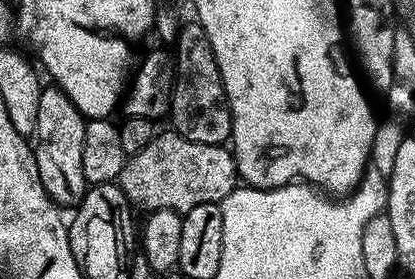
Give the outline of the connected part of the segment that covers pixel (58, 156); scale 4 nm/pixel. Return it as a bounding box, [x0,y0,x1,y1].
[33,84,88,184]

